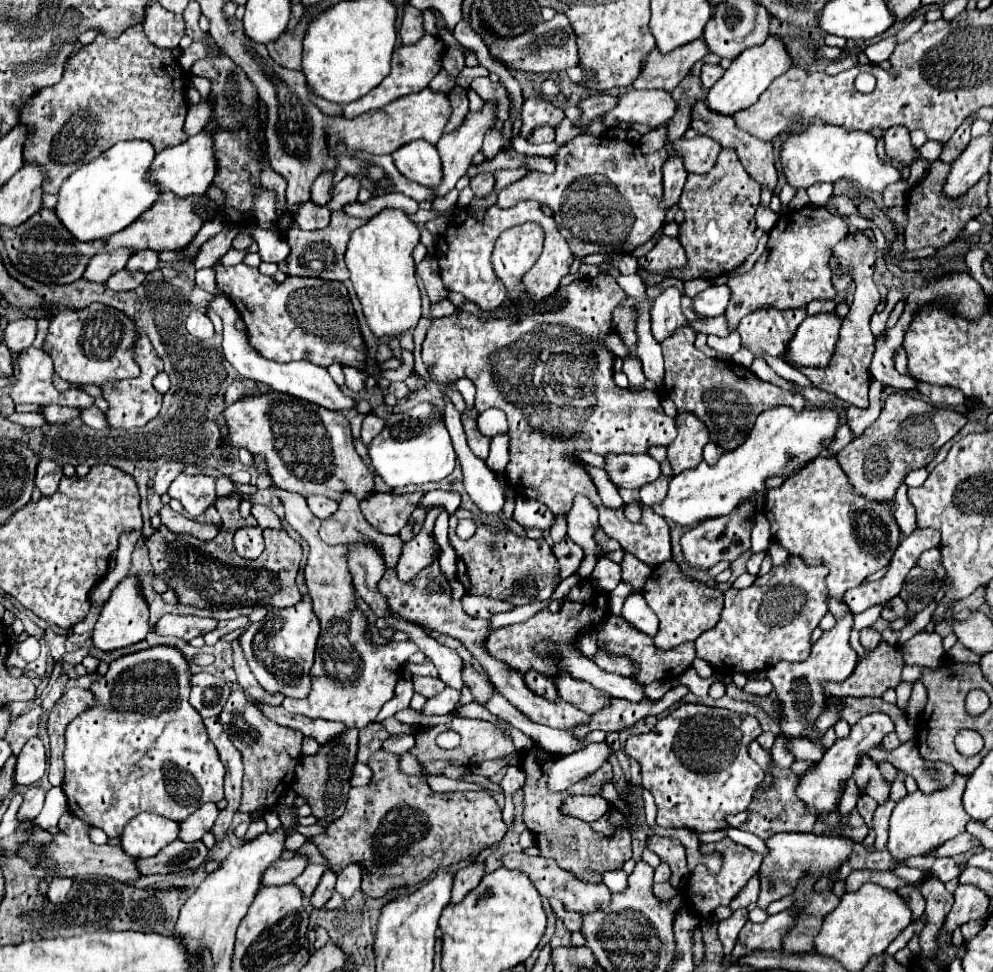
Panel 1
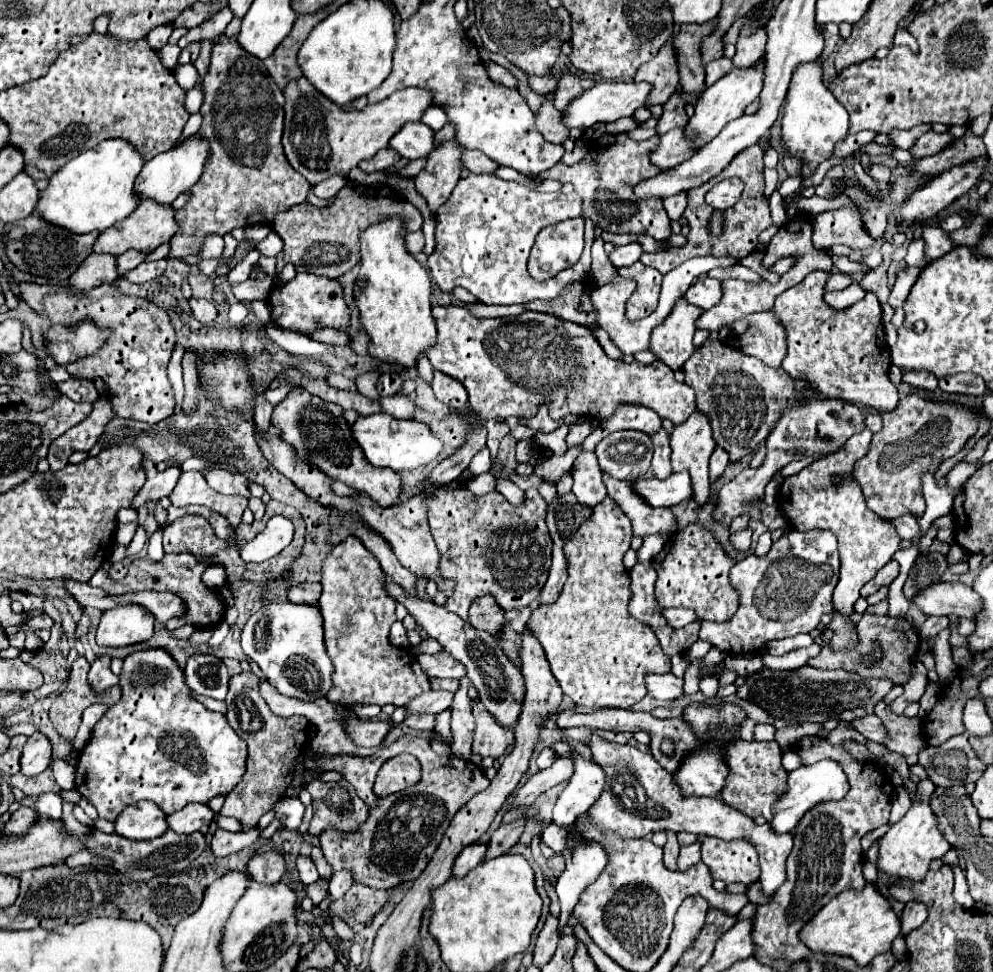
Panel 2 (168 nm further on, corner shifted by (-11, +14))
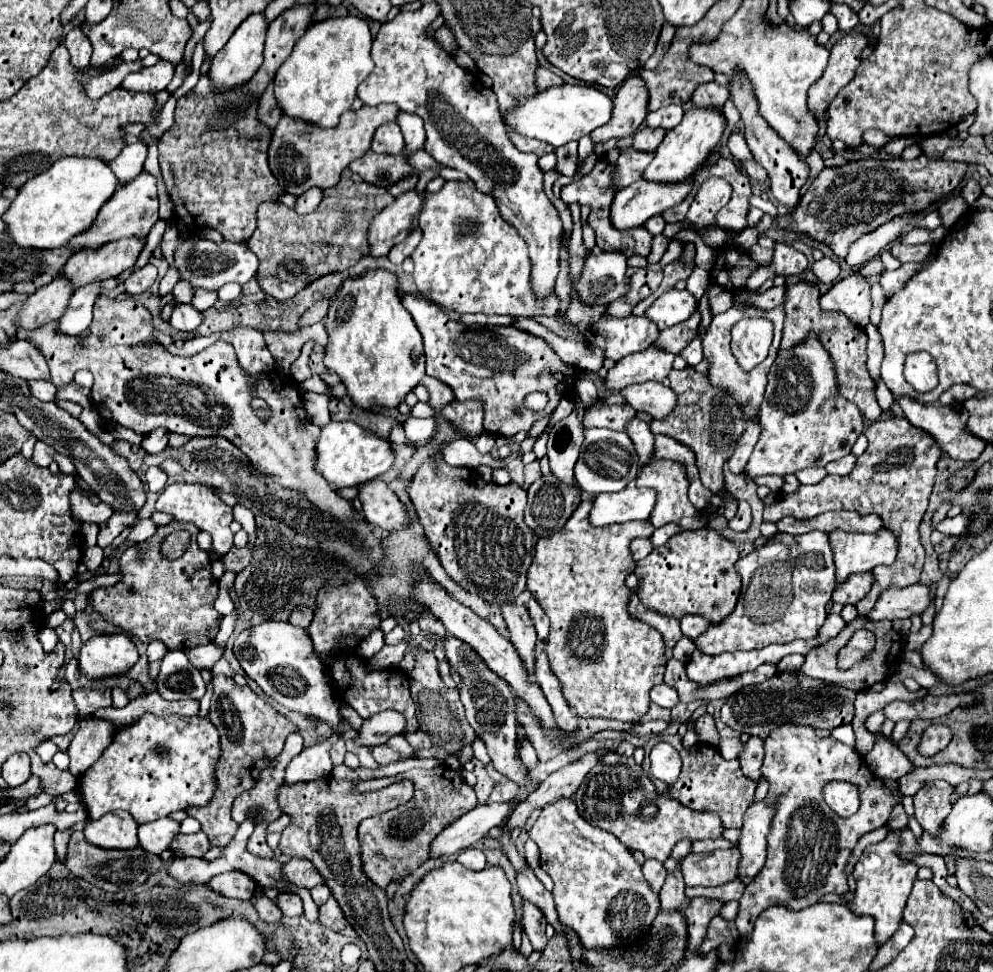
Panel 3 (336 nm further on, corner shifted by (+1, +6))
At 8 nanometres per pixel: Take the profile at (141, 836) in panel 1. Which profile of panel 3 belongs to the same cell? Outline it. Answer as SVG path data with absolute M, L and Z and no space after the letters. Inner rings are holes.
M111 811L99 821L87 821L85 837L93 845L105 849L135 849L139 847L139 823L127 811Z

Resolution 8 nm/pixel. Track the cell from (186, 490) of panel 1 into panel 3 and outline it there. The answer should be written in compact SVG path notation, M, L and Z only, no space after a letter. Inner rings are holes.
M171 483L171 485L167 485L161 491L161 495L155 503L155 509L173 515L173 519L177 519L177 521L191 521L201 531L207 531L213 537L211 545L217 555L225 555L233 547L233 533L229 529L229 523L233 521L233 509L229 505L225 505L215 493L211 493L209 487L205 487L201 483Z

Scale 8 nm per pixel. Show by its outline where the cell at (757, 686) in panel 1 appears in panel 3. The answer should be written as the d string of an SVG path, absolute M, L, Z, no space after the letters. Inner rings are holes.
M803 655L783 657L783 659L777 663L777 669L779 669L779 671L799 671L799 667L803 665L803 661L805 661Z

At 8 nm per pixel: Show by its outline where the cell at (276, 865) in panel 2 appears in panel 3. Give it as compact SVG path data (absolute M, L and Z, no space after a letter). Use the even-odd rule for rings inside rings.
M227 871L209 881L209 887L235 899L251 899L255 895L255 881L241 871Z

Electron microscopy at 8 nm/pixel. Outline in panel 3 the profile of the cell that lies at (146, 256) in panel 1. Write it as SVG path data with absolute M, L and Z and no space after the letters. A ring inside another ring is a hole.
M93 281L75 291L75 295L69 301L67 313L63 313L63 317L59 319L63 333L81 335L91 325L93 303L99 293L101 293L101 281Z

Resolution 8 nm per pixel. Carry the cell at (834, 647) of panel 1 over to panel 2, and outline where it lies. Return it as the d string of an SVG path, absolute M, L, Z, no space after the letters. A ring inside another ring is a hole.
M865 429L859 435L853 435L847 445L837 451L831 457L825 457L821 461L813 461L799 473L787 477L781 485L779 499L777 503L785 509L789 525L799 531L809 531L809 529L829 529L835 533L839 539L839 555L841 555L841 575L839 583L833 593L833 603L835 603L835 615L829 623L827 629L835 633L835 637L829 639L829 645L833 649L851 649L857 643L857 633L853 625L849 623L849 615L853 613L853 603L861 597L859 591L861 587L875 577L875 573L891 561L895 551L901 549L901 539L895 531L895 527L871 513L865 505L865 497L853 497L859 493L859 487L853 481L845 481L841 487L833 487L831 475L833 473L851 473L853 465L857 459L865 455L865 449L869 449L873 433Z

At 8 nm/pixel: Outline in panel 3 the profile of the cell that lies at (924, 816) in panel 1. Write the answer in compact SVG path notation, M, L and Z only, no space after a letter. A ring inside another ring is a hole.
M903 829L893 831L883 841L869 845L853 869L857 889L855 889L855 899L851 901L849 907L853 913L871 915L875 919L875 935L879 939L879 945L883 945L883 941L891 937L897 925L901 923L903 907L907 903L907 897L913 889L913 881L917 879L917 871L919 871L919 867L913 861L907 861L897 853L901 845L901 837L899 837L901 831Z

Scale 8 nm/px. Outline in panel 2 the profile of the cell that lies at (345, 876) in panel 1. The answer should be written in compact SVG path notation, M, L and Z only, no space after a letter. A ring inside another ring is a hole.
M335 871L329 881L329 895L333 899L339 899L347 893L347 889L353 885L353 877L349 871Z

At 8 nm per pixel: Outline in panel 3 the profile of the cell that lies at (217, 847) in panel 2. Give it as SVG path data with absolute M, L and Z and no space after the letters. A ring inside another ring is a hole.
M195 833L195 835L179 835L175 837L171 849L175 851L177 857L203 857L209 849L211 849L211 843L207 839L205 833Z

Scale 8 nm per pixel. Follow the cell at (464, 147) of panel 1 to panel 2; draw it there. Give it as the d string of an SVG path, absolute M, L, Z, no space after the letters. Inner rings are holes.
M457 141L441 143L431 157L427 157L425 169L415 177L415 189L427 201L433 215L449 199L459 181L461 153L463 147Z

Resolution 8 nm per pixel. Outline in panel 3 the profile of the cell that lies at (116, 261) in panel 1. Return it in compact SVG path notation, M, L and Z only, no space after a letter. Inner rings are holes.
M55 277L55 281L35 291L35 295L29 295L25 307L19 313L17 327L35 329L39 325L45 325L47 321L59 319L67 311L67 303L73 293L75 289L71 287L71 281L67 277Z

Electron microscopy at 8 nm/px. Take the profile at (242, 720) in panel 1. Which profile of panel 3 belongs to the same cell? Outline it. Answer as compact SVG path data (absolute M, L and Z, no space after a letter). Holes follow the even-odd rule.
M215 675L213 689L209 719L219 729L223 745L223 761L219 761L219 793L215 793L215 801L211 801L211 805L187 809L187 813L201 823L201 831L207 833L211 845L227 847L237 833L237 823L231 819L231 805L235 797L257 785L261 771L283 751L287 735L297 731L297 727L279 715L255 691L249 687L239 687L229 677Z

